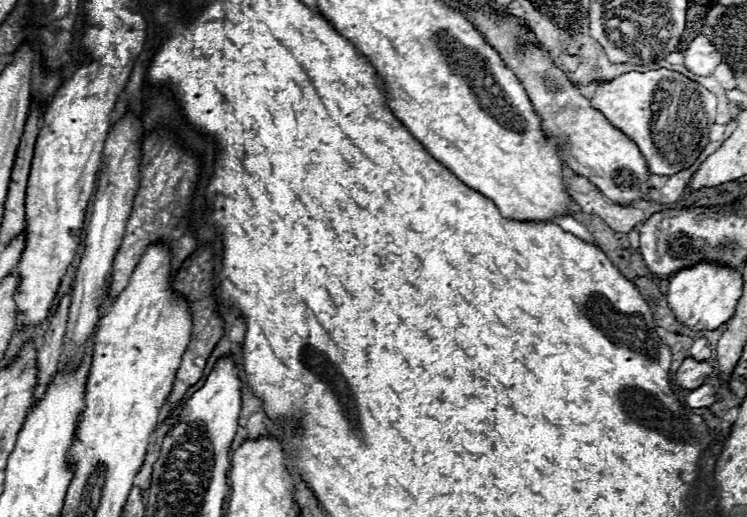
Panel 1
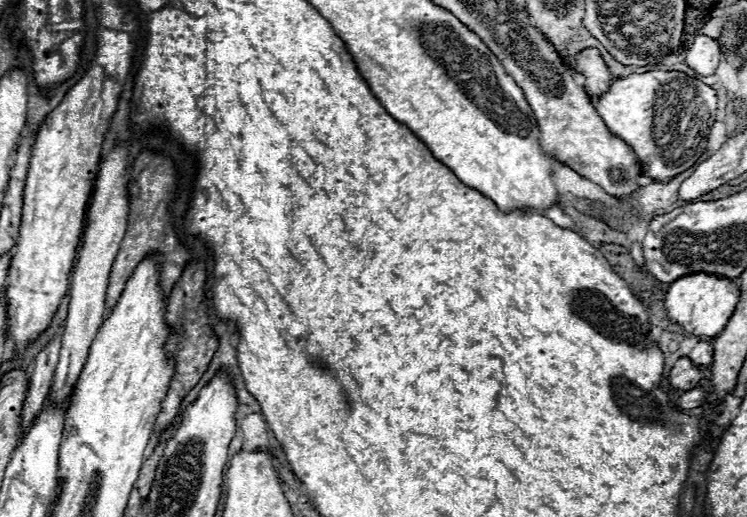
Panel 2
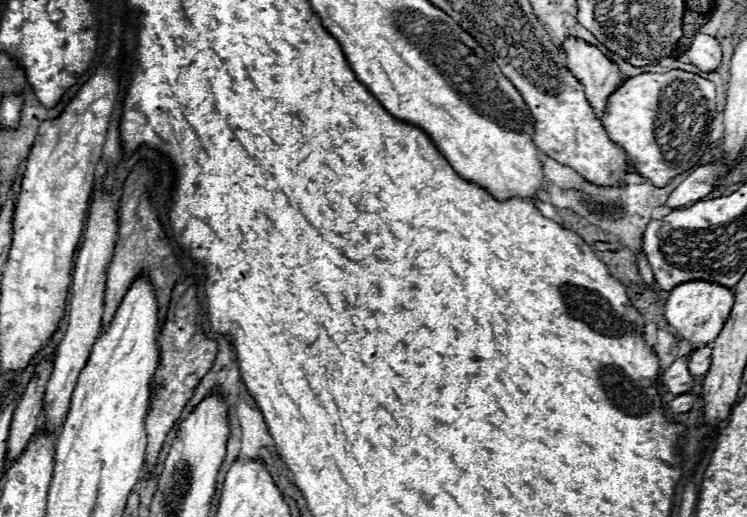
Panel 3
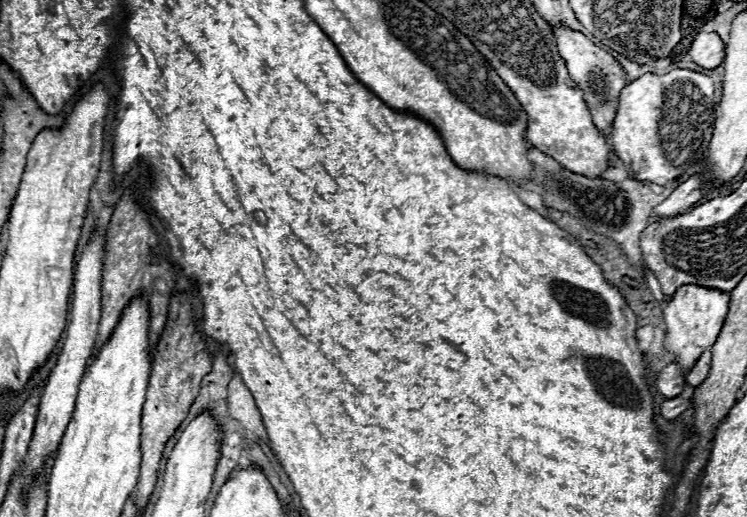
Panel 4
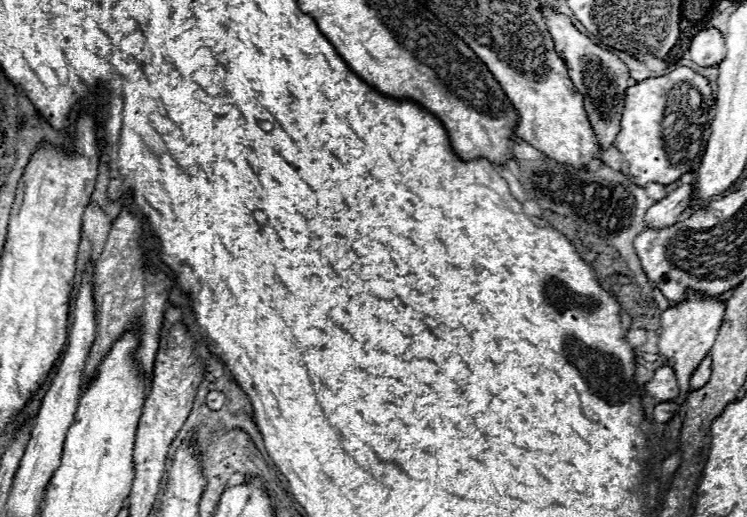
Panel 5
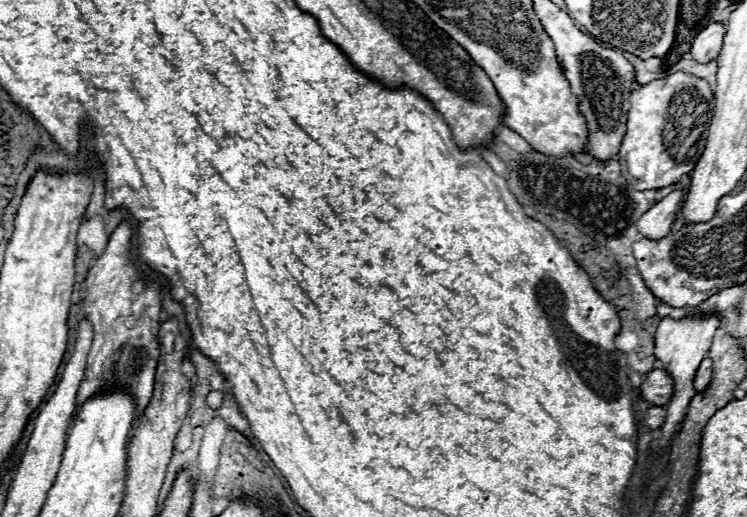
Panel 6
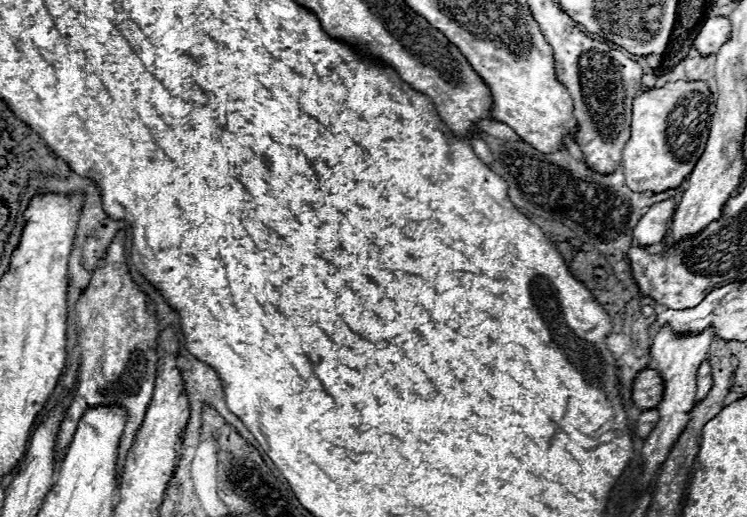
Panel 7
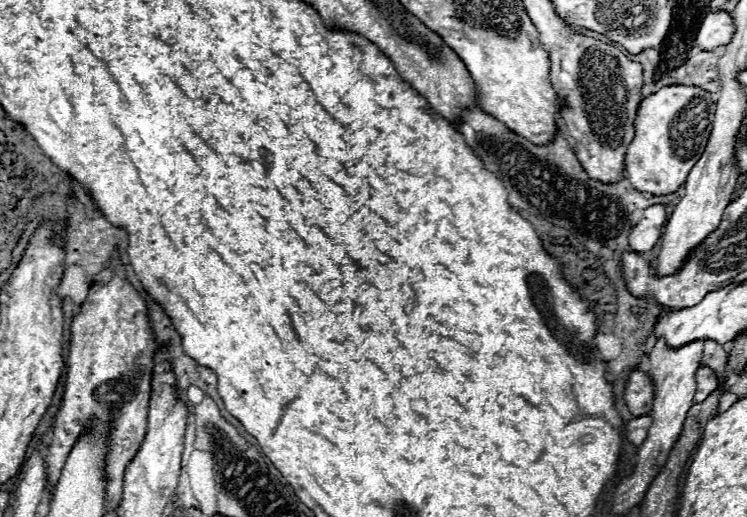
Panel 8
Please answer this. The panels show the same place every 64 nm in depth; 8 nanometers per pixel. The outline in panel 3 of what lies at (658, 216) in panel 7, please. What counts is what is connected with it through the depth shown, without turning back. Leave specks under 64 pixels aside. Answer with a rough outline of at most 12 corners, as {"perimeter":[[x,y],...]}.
{"perimeter":[[698,166],[666,200],[684,208],[708,196],[728,166]]}

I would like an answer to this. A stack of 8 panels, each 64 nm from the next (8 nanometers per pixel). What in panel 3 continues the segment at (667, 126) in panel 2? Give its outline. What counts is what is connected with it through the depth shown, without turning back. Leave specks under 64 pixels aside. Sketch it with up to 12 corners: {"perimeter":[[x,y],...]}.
{"perimeter":[[684,70],[628,78],[604,130],[666,186],[710,146],[716,88]]}

